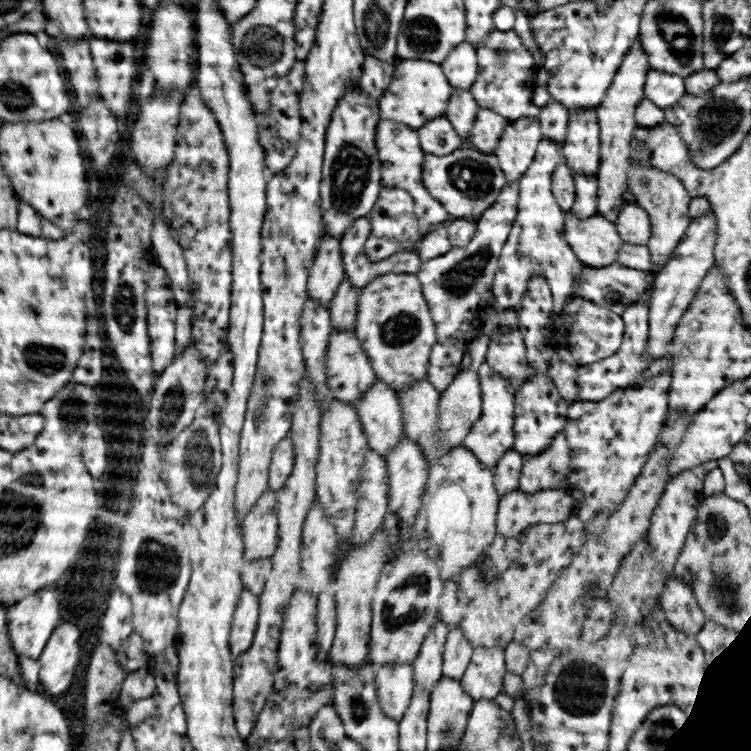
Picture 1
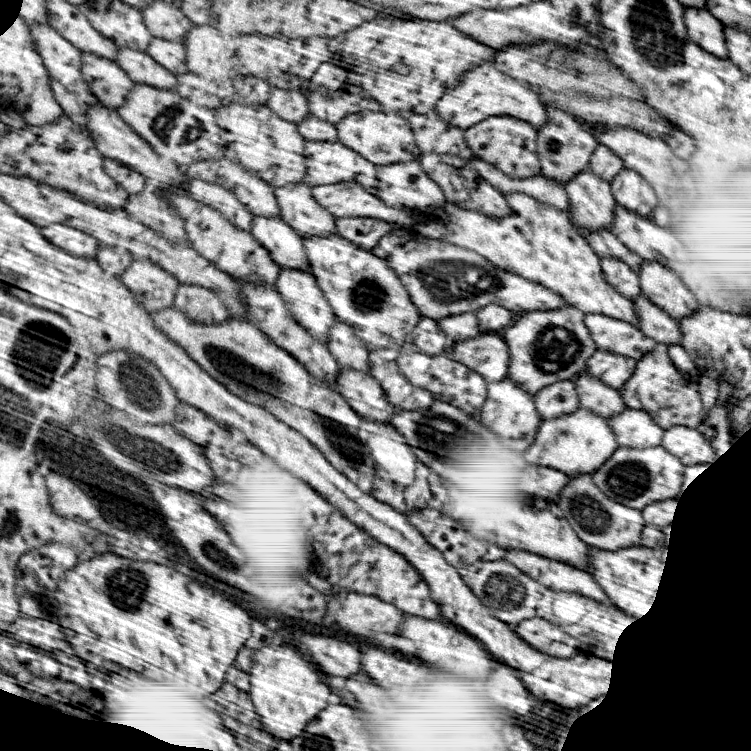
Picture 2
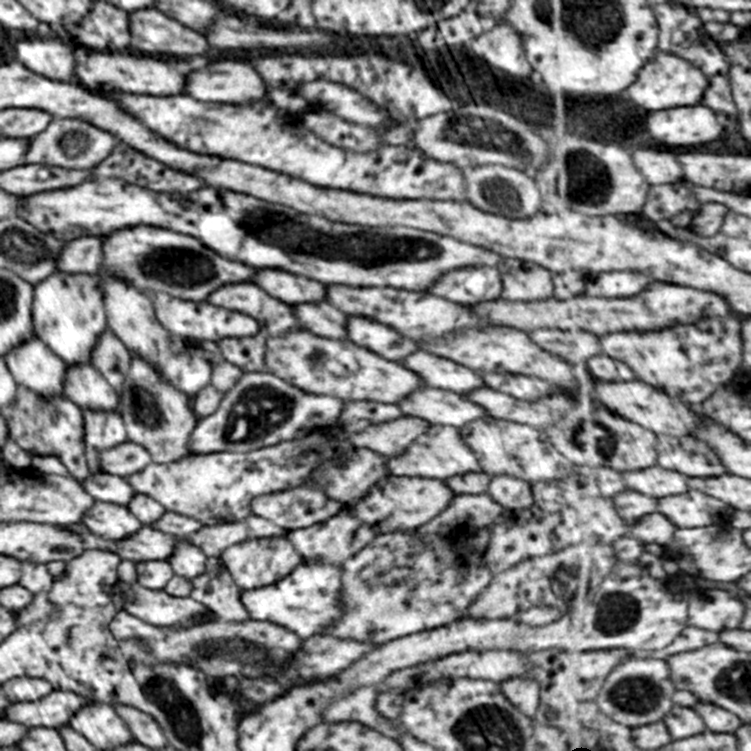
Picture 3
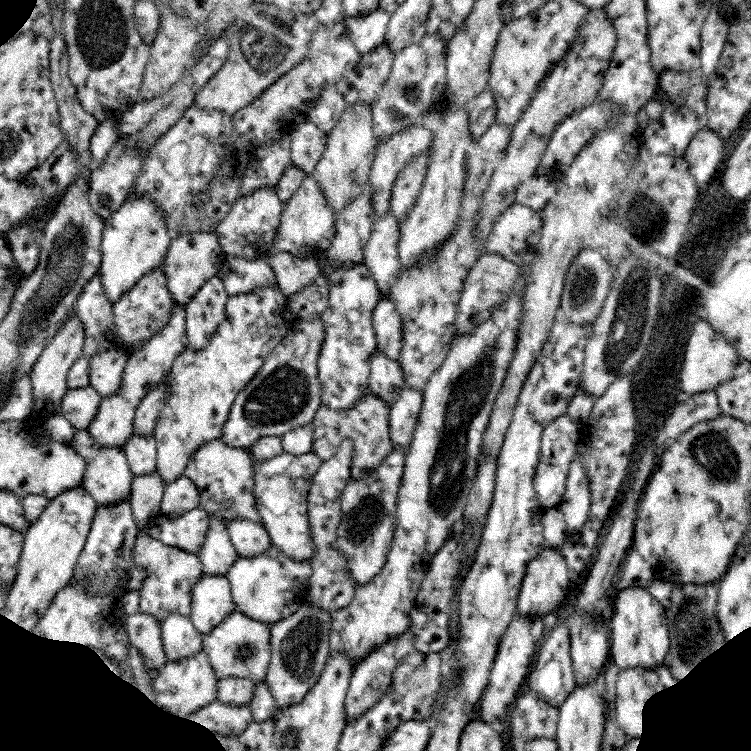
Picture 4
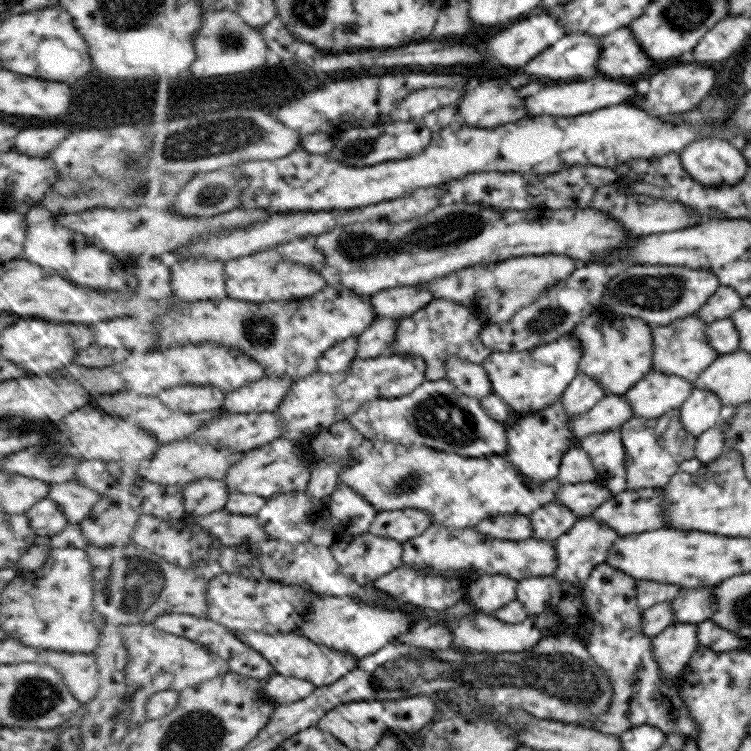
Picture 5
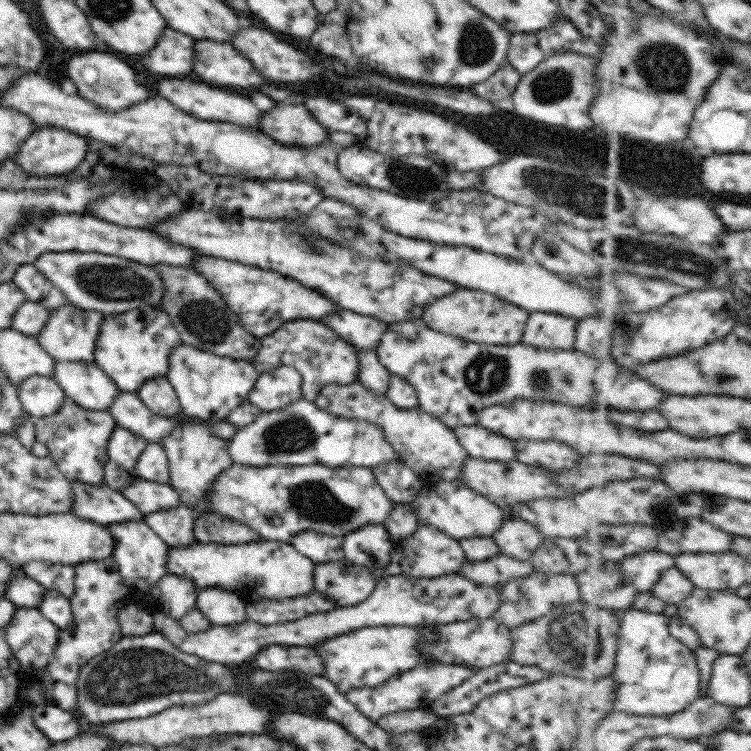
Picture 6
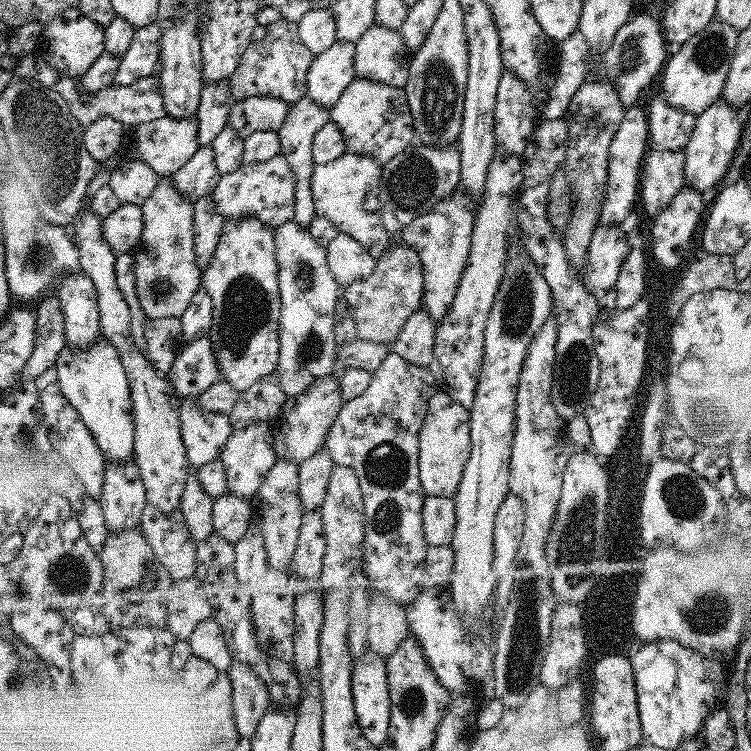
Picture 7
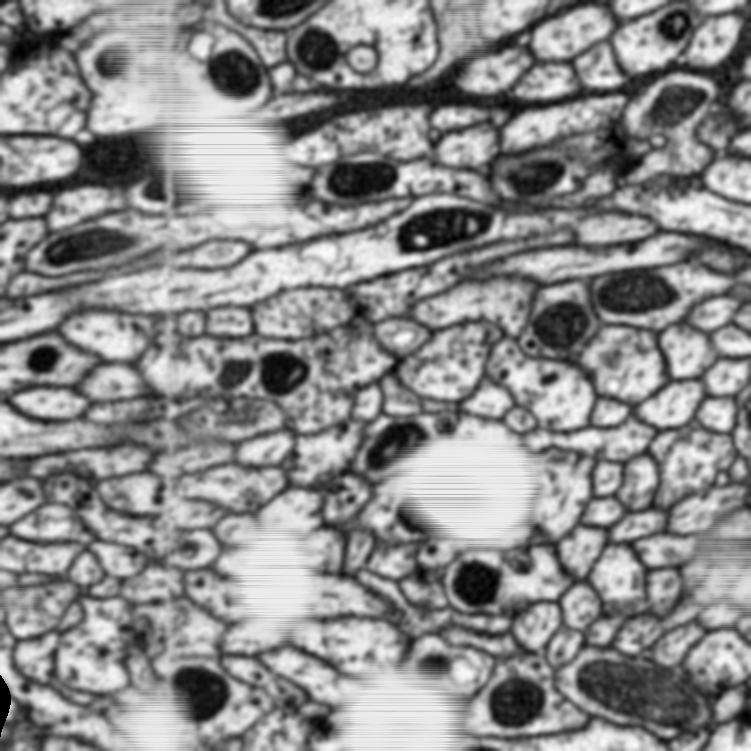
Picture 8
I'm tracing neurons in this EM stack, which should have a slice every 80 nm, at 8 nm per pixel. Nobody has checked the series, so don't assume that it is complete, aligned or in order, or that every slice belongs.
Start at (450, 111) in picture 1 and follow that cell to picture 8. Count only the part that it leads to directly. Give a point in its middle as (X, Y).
(632, 439)

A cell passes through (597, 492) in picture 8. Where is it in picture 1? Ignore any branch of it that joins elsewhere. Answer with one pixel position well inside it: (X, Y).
(516, 149)

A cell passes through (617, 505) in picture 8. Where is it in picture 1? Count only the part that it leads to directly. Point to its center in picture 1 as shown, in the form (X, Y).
(554, 117)

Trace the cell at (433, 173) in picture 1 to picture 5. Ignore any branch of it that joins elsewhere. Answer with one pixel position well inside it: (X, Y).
(537, 443)

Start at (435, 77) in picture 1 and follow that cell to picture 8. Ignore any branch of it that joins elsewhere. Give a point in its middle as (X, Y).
(625, 363)

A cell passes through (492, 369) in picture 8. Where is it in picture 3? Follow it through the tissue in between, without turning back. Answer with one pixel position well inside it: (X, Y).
(131, 318)

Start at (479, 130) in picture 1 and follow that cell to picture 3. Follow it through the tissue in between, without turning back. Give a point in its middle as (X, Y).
(100, 430)

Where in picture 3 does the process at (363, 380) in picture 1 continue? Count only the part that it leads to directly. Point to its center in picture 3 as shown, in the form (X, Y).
(392, 346)

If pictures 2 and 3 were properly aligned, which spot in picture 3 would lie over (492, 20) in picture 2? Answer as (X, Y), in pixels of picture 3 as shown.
(313, 664)

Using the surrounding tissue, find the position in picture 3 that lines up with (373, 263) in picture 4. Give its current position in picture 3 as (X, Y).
(440, 383)

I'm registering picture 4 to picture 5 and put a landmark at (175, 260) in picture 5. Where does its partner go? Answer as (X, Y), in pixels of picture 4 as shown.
(539, 221)

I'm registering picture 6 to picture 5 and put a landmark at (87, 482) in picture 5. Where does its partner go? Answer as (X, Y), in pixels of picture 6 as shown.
(634, 546)

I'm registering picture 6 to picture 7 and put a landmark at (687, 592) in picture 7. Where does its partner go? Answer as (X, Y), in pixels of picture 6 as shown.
(645, 91)

